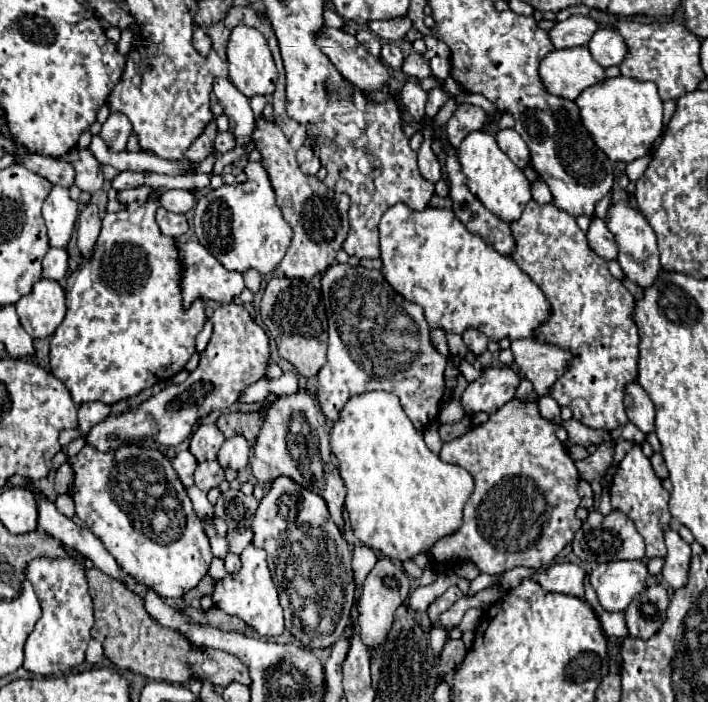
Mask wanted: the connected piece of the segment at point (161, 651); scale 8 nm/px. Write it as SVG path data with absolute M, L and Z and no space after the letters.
M99 569L87 571L89 591L95 603L95 625L93 639L97 639L107 659L121 671L133 671L137 675L145 675L147 679L169 681L169 683L187 683L191 677L207 679L213 685L229 685L239 681L243 685L251 685L251 677L247 665L235 655L215 651L215 649L197 649L185 637L175 631L169 631L155 623L143 609L143 601L133 595L121 581L101 573Z

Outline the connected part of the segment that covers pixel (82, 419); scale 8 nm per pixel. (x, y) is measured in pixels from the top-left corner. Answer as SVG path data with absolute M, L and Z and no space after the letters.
M83 403L79 405L79 431L87 433L93 425L103 421L109 415L109 407L103 403Z

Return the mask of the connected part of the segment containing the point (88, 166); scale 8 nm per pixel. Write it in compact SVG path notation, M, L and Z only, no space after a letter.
M71 149L65 157L67 161L73 163L75 167L75 185L81 189L81 191L87 191L87 193L95 193L103 187L103 173L101 173L101 163L91 155L89 149L85 151L79 151L79 149Z

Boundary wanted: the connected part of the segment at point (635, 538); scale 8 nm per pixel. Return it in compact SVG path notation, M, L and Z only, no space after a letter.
M599 511L589 513L589 517L583 521L583 527L577 531L571 545L573 545L573 553L581 561L589 561L589 563L607 563L613 559L629 559L629 561L645 559L645 541L637 533L631 519L621 511L611 511L607 517L601 515Z

